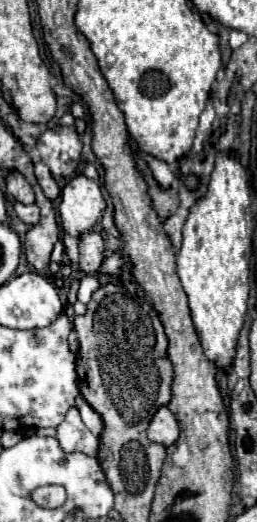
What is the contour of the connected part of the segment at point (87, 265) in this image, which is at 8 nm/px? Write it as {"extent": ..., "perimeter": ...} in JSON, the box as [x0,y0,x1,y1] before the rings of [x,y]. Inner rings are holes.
{"extent":[79,233,103,273],"perimeter":[[[85,233],[81,235],[81,245],[79,245],[81,257],[79,257],[79,269],[83,273],[95,273],[101,263],[103,263],[103,237],[99,233]]]}

